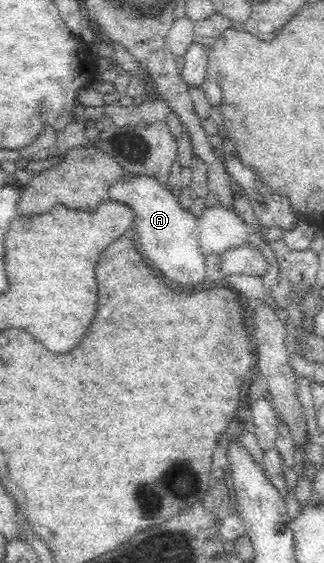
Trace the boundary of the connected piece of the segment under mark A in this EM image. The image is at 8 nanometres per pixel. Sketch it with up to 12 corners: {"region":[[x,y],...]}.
{"region":[[122,170],[106,199],[135,211],[142,251],[201,285],[196,217],[154,175]]}

